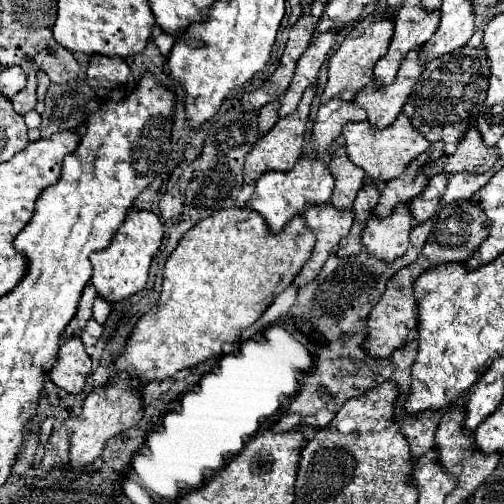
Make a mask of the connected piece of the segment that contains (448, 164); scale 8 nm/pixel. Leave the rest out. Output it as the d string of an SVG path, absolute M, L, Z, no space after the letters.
M471 127L463 141L457 145L457 151L453 155L443 155L441 159L427 163L423 169L429 177L437 173L485 173L497 163L499 155L497 151L491 151L489 145L481 139L481 133L477 127Z

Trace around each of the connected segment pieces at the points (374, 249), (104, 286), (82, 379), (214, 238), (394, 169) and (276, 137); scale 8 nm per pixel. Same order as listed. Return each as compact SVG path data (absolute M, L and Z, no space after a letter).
M399 203L389 217L371 217L363 231L363 245L367 253L383 259L393 261L401 257L409 247L409 233L411 233L411 209L407 203Z
M131 209L123 225L113 235L109 247L91 255L91 263L93 263L91 281L95 283L99 297L103 297L107 303L117 303L139 293L147 285L151 259L157 253L161 239L163 239L163 229L161 229L159 217L151 211Z
M81 337L67 339L65 345L59 349L59 357L49 371L51 381L67 391L67 393L81 393L87 385L91 375L91 357L87 355Z
M229 207L215 211L187 231L165 263L163 291L157 305L135 325L123 355L115 361L117 369L127 373L133 371L133 377L147 385L149 381L171 379L181 369L221 355L223 343L237 343L241 331L249 329L267 311L273 299L293 283L315 245L315 235L307 227L303 215L291 219L279 233L267 227L267 221L257 211L249 207Z
M401 113L395 119L395 123L385 129L373 129L369 121L347 123L343 127L343 135L345 135L345 149L349 153L349 159L357 167L361 167L369 175L369 179L373 179L375 183L381 183L381 181L387 183L399 177L405 171L405 167L429 147L429 141L423 135L419 135L419 131L411 125L405 113Z
M311 85L305 89L297 109L287 115L287 117L281 117L275 127L265 133L259 143L255 143L255 147L251 149L251 153L247 155L247 163L245 163L245 183L251 183L251 181L257 181L263 173L267 171L287 171L291 169L303 155L303 135L305 135L305 129L307 129L307 121L309 121L309 109L311 109L311 103L313 103L313 97L317 93L317 85Z

